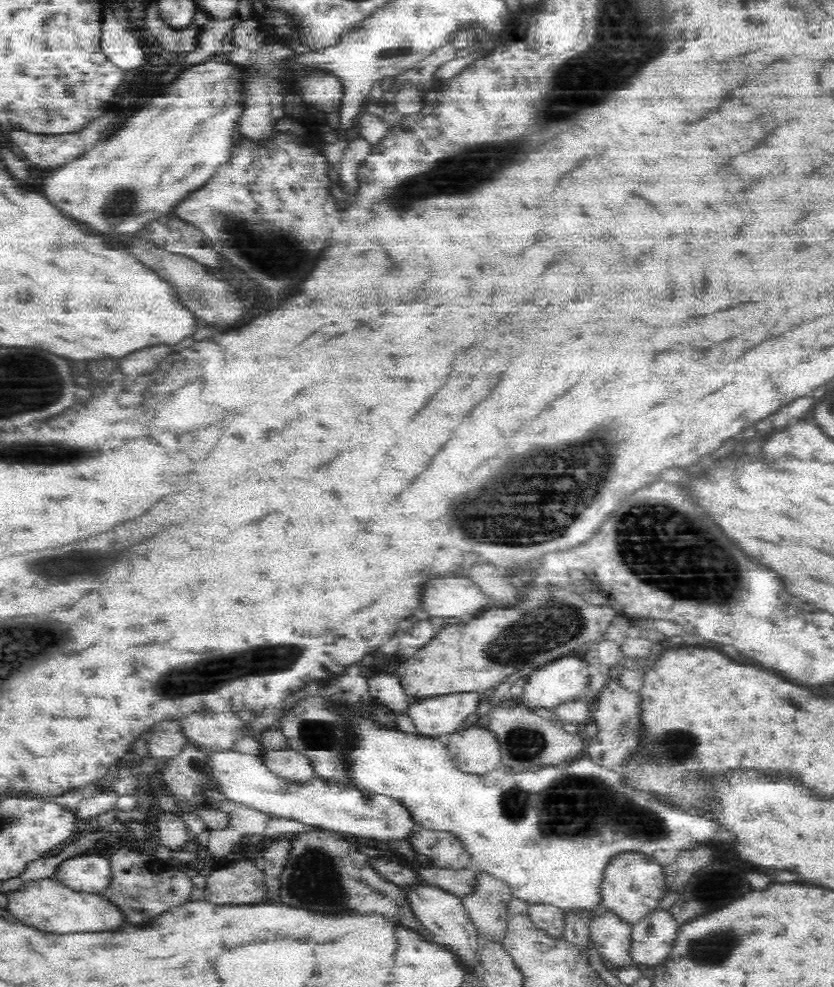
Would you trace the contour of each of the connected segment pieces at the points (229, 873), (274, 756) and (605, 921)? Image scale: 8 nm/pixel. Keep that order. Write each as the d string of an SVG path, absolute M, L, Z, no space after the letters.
M253 860L238 861L210 872L206 902L218 906L264 902L265 876L259 865Z
M290 748L281 751L265 751L263 758L268 771L286 781L307 783L313 779L308 758Z
M610 910L595 913L590 920L588 942L613 969L630 965L626 955L630 944L630 928L631 923L624 922Z

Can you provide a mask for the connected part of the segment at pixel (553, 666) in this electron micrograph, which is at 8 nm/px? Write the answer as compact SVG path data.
M574 653L541 666L526 678L521 696L522 707L556 710L563 703L576 699L576 696L585 695L588 688L588 676L593 670L581 655L575 655Z

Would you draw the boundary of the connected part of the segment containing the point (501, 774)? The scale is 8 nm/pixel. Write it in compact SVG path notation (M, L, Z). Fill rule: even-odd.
M364 723L359 728L359 740L361 740L359 747L351 754L351 776L353 776L351 782L353 782L354 787L362 792L376 793L377 795L388 796L398 801L408 811L410 819L412 819L412 822L415 822L416 826L420 825L425 829L451 832L462 843L466 852L470 853L472 862L469 866L470 868L480 872L488 872L489 875L495 876L500 880L505 880L510 885L514 897L526 900L529 903L554 904L558 908L565 910L592 908L594 904L599 904L600 902L598 884L602 880L604 866L618 852L638 851L652 856L656 850L686 848L686 846L691 846L692 842L712 840L712 838L718 838L718 834L724 832L722 824L712 820L712 818L708 818L708 816L692 816L692 813L688 813L688 811L668 807L668 805L664 805L664 803L660 803L656 799L640 793L640 791L626 789L620 783L620 774L590 762L586 754L583 754L574 764L570 764L566 768L564 766L548 766L538 771L521 772L514 772L513 770L503 771L502 768L498 768L486 774L471 775L455 768L455 765L448 756L444 743L437 737L415 736L412 733L388 731L388 729L382 731L378 727L374 727L374 725Z

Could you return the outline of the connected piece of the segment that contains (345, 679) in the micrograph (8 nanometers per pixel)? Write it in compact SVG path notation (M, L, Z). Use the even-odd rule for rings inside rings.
M339 676L336 680L329 682L330 686L324 686L328 697L338 699L348 704L363 704L368 706L370 702L375 703L369 693L368 681L363 676Z

